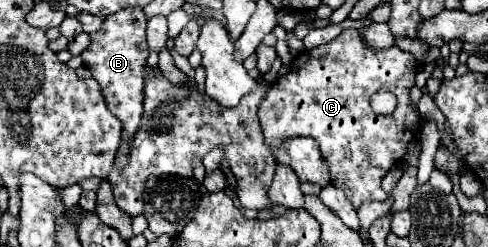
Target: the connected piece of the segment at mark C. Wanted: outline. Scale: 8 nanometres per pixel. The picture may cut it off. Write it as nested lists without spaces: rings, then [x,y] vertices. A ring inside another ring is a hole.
[[[355,29],[343,31],[333,43],[299,53],[291,63],[291,71],[269,87],[267,97],[261,101],[259,107],[265,143],[277,145],[285,137],[309,135],[319,143],[319,151],[331,171],[331,183],[343,189],[343,193],[355,207],[365,201],[385,201],[387,193],[381,189],[381,179],[387,175],[389,169],[403,161],[409,141],[415,139],[415,131],[419,131],[421,127],[421,117],[409,103],[409,89],[415,85],[415,73],[415,57],[411,53],[401,51],[399,47],[377,51],[367,47]],[[381,89],[391,91],[399,99],[399,107],[391,115],[377,115],[369,105],[371,95]]]

